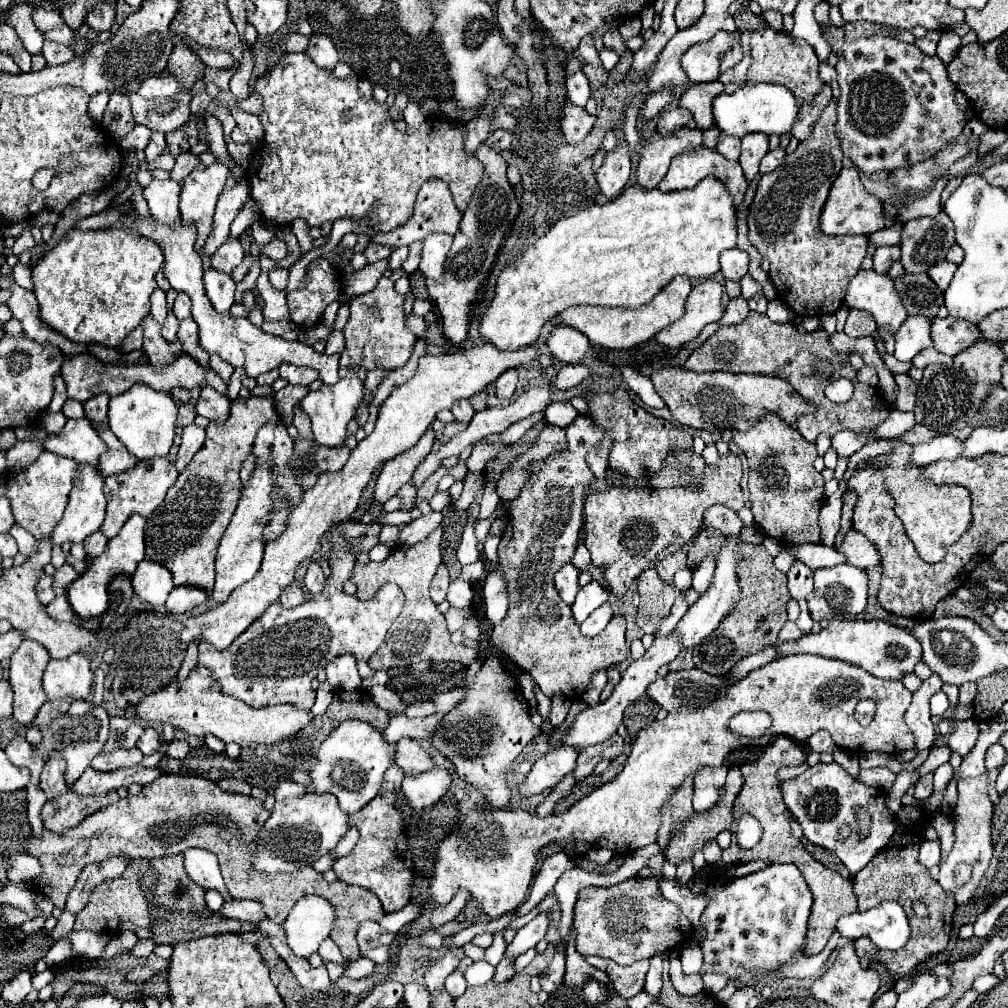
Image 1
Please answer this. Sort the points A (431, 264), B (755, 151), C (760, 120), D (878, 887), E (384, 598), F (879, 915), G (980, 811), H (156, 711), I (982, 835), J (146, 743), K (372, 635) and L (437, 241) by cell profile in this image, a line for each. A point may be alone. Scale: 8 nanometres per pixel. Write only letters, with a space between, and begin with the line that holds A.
A L
B
C
D
E K
F
G I
H
J

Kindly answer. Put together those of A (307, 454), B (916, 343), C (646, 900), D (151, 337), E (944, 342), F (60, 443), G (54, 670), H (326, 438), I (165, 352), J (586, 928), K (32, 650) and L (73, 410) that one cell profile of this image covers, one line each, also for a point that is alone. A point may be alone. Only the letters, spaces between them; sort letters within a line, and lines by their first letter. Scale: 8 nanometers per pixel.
A
B
C J
D I
E
F
G
H
K
L

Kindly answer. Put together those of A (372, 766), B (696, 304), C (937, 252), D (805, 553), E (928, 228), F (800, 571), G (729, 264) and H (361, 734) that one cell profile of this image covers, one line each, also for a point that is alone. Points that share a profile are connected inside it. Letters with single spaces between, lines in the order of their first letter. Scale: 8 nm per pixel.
A H
B
C E
D
F
G

